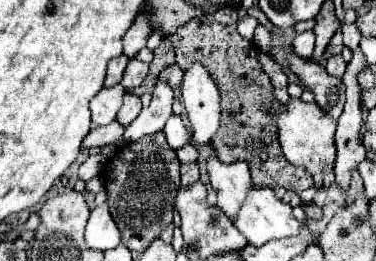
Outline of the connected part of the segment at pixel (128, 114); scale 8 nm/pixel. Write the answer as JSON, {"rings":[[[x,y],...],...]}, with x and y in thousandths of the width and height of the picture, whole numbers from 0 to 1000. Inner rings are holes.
{"rings":[[[335,360],[330,368],[330,406],[319,414],[309,460],[324,475],[324,483],[340,483],[378,421],[378,398],[372,398],[372,375],[356,368],[356,360]]]}

